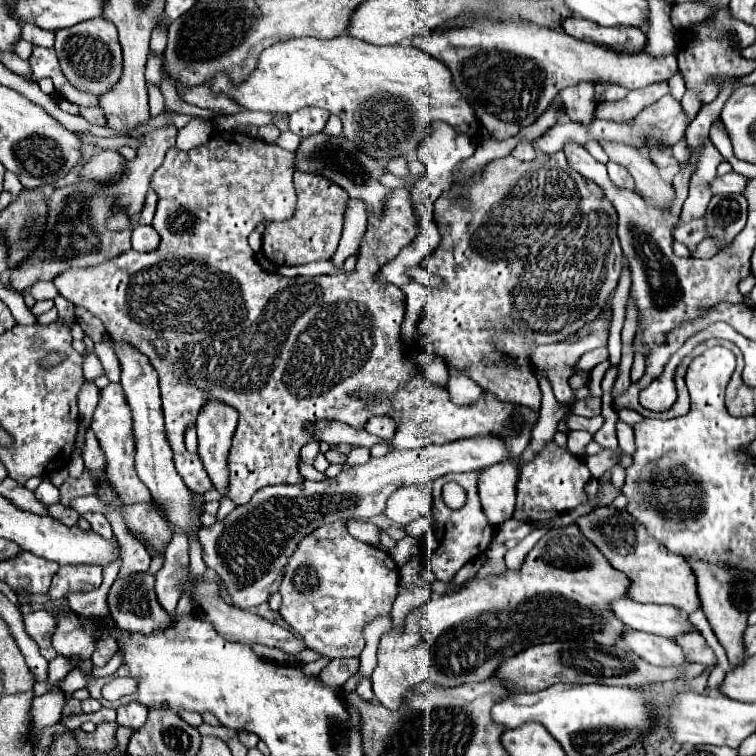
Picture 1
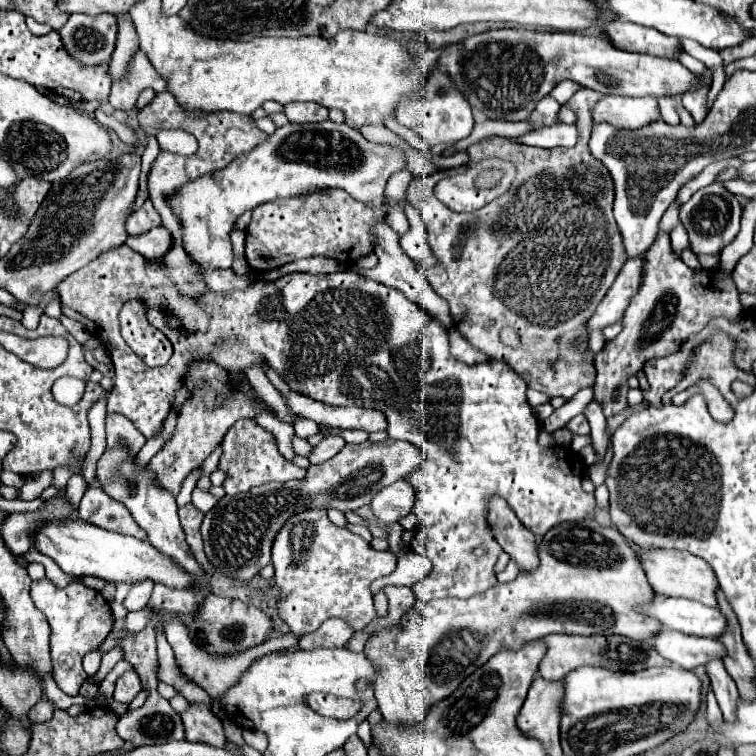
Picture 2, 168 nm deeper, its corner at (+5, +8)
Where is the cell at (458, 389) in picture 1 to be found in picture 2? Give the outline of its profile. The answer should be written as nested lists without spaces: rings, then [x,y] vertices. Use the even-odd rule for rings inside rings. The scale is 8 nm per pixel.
[[[455,327],[449,329],[449,347],[451,347],[451,357],[455,357],[457,361],[465,363],[465,365],[477,365],[477,363],[485,363],[487,357],[481,351],[475,351],[461,335]]]

